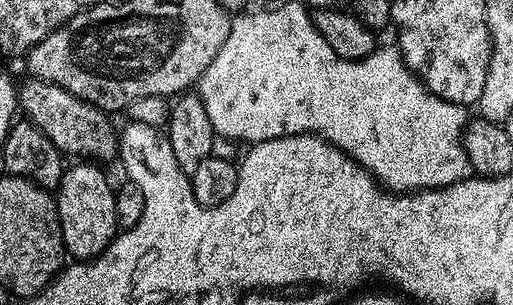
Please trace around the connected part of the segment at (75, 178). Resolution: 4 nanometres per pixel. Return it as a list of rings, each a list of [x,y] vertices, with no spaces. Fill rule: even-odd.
[[[68,165],[57,187],[63,249],[75,260],[90,260],[97,257],[103,253],[103,249],[112,242],[117,233],[113,182],[98,170],[98,165],[89,165],[93,166]]]

